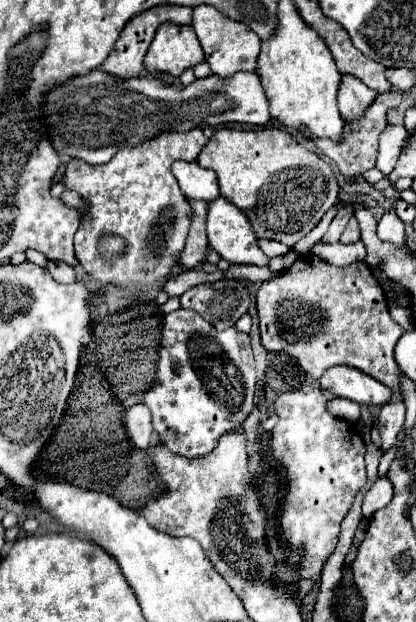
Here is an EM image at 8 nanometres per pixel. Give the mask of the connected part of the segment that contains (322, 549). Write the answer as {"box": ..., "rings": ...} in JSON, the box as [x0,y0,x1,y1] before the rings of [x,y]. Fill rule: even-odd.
{"box":[272,386,366,578],"rings":[[[302,386],[280,394],[274,402],[280,420],[272,430],[272,454],[286,468],[288,478],[286,508],[280,524],[288,546],[304,550],[298,564],[304,578],[320,576],[324,562],[336,548],[340,522],[366,484],[366,446],[360,432],[346,420],[332,416],[326,410],[326,400],[330,396],[320,388]]]}

